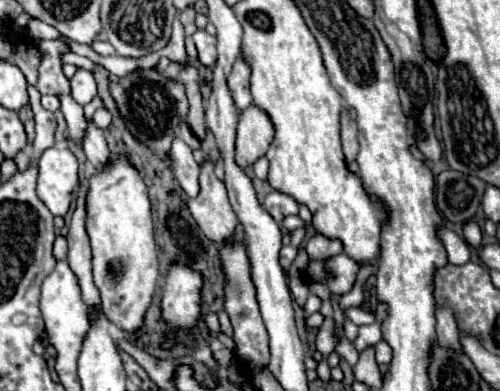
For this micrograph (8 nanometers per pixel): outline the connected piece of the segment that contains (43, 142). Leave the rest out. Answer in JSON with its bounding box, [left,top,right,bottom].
[28,83,57,161]

